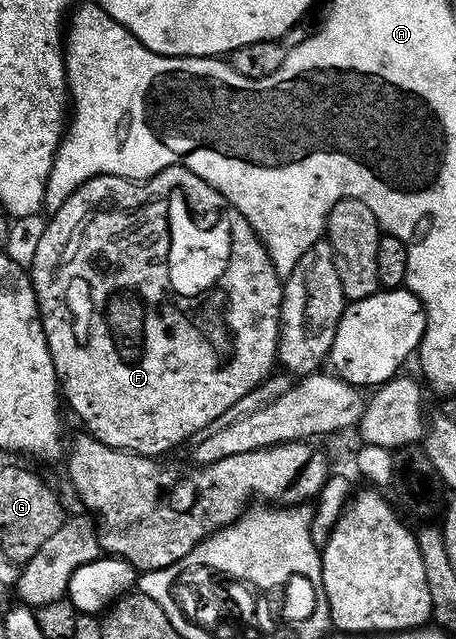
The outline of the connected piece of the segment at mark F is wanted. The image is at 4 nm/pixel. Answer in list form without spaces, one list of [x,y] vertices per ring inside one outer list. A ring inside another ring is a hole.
[[[181,165],[166,169],[160,175],[141,183],[123,177],[98,177],[80,187],[53,217],[54,222],[52,219],[47,224],[36,253],[32,280],[38,296],[38,312],[58,372],[61,392],[69,408],[71,405],[75,415],[86,424],[85,432],[89,436],[113,449],[158,459],[163,455],[170,455],[177,445],[190,440],[193,442],[199,435],[205,434],[211,426],[223,420],[221,417],[233,405],[240,404],[249,393],[254,393],[257,389],[259,392],[270,380],[278,365],[278,340],[282,338],[284,281],[279,277],[274,260],[268,255],[264,243],[256,235],[248,219],[244,219],[244,215],[240,215],[240,211],[236,211],[236,207],[232,207],[232,203],[224,199],[220,191],[216,191],[208,183],[204,183],[204,179]]]

